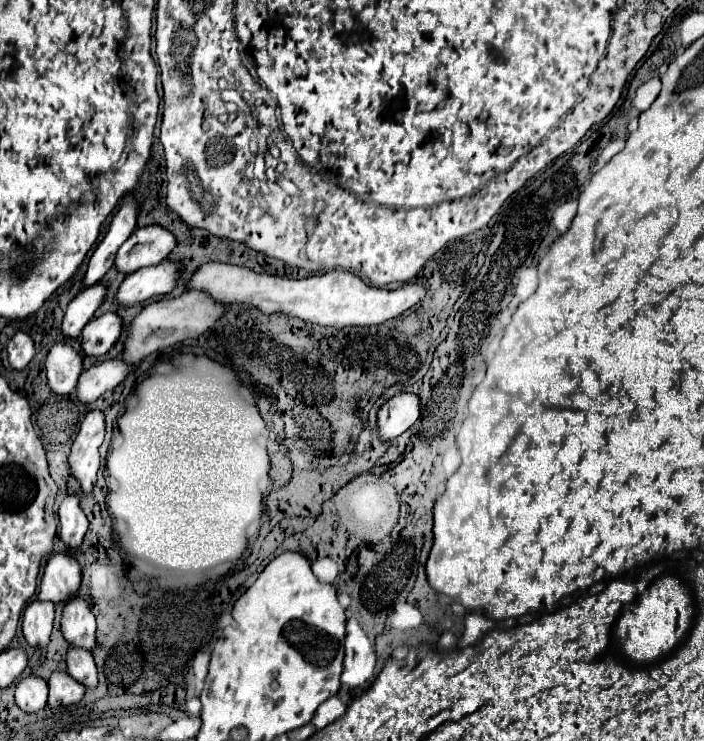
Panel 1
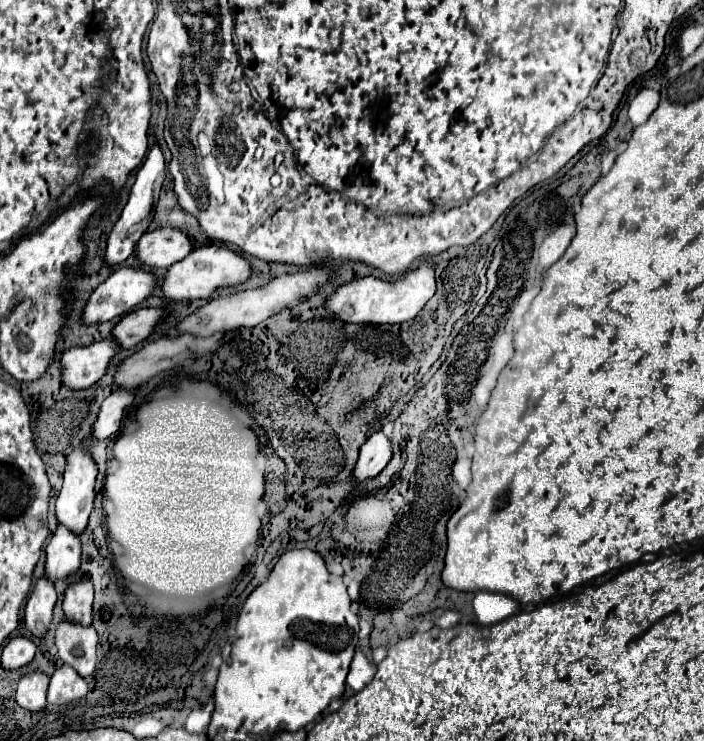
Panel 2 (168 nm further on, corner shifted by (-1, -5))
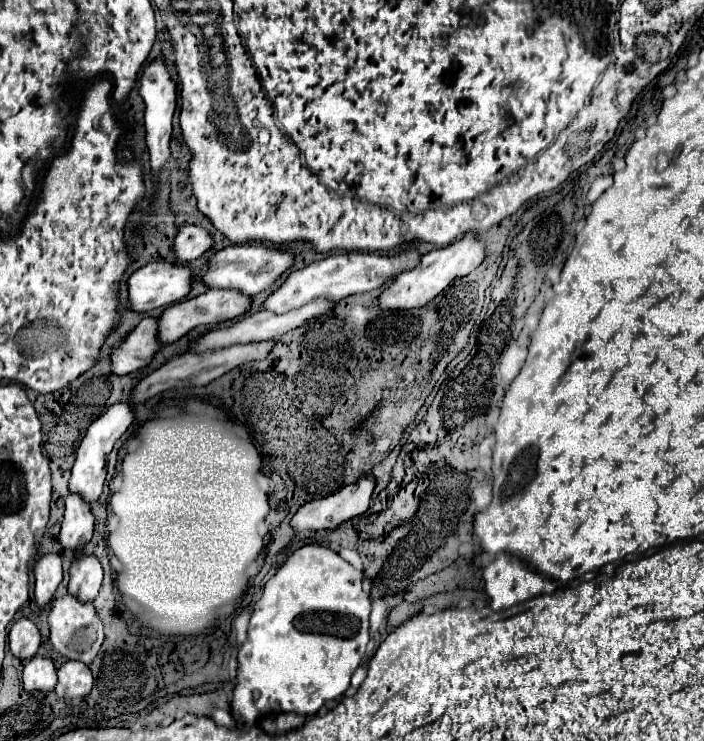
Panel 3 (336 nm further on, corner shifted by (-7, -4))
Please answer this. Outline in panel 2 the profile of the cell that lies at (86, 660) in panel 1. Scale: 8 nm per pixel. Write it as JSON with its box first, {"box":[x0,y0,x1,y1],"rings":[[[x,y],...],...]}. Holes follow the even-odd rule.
{"box":[54,618,98,678],"rings":[[[64,618],[56,626],[54,644],[58,648],[58,656],[74,670],[78,670],[78,674],[88,678],[94,672],[98,644],[98,634],[94,626],[80,626]]]}

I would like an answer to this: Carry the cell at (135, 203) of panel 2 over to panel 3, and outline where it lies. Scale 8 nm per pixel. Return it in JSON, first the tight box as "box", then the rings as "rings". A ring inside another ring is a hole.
{"box":[140,57,176,175],"rings":[[[162,57],[152,61],[144,69],[140,83],[142,83],[140,85],[140,95],[142,95],[144,105],[146,105],[144,119],[146,119],[146,143],[148,143],[148,149],[150,149],[150,167],[152,167],[152,175],[158,175],[166,167],[166,163],[170,159],[172,115],[174,115],[174,109],[176,109],[176,83],[170,77],[170,73],[166,71]]]}

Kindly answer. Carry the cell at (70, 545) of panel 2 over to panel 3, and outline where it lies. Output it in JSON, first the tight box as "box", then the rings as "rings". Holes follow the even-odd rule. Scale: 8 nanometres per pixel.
{"box":[58,493,94,551],"rings":[[[70,493],[66,497],[64,521],[62,521],[62,529],[58,535],[62,549],[80,551],[84,543],[92,539],[92,531],[94,531],[94,515],[90,507],[78,495]]]}

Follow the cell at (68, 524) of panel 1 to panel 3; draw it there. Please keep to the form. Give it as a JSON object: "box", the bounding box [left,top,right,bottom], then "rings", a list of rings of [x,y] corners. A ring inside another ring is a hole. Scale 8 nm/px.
{"box":[68,403,134,505],"rings":[[[114,403],[104,415],[100,415],[88,427],[88,433],[76,451],[72,477],[68,483],[70,493],[80,493],[80,497],[84,497],[84,501],[88,501],[88,505],[94,505],[98,501],[98,497],[102,495],[102,485],[104,485],[104,477],[106,477],[106,457],[112,451],[114,441],[130,427],[132,421],[134,421],[132,407],[128,403]]]}

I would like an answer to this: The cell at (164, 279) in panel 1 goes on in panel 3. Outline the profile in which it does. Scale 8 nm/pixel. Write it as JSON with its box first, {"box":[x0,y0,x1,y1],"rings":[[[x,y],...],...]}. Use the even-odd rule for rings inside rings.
{"box":[198,245,294,297],"rings":[[[230,245],[220,251],[216,251],[212,257],[208,257],[202,277],[198,277],[208,289],[236,289],[238,293],[244,293],[246,297],[252,297],[264,289],[268,289],[280,273],[290,269],[294,263],[294,257],[288,251],[270,249],[264,245]]]}

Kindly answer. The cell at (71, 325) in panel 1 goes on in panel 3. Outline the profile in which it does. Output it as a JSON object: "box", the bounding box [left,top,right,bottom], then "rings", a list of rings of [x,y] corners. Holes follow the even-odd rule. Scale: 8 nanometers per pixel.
{"box":[128,261,194,313],"rings":[[[154,261],[128,279],[128,303],[136,313],[146,313],[156,307],[168,307],[190,293],[190,279],[194,273],[176,263]]]}

